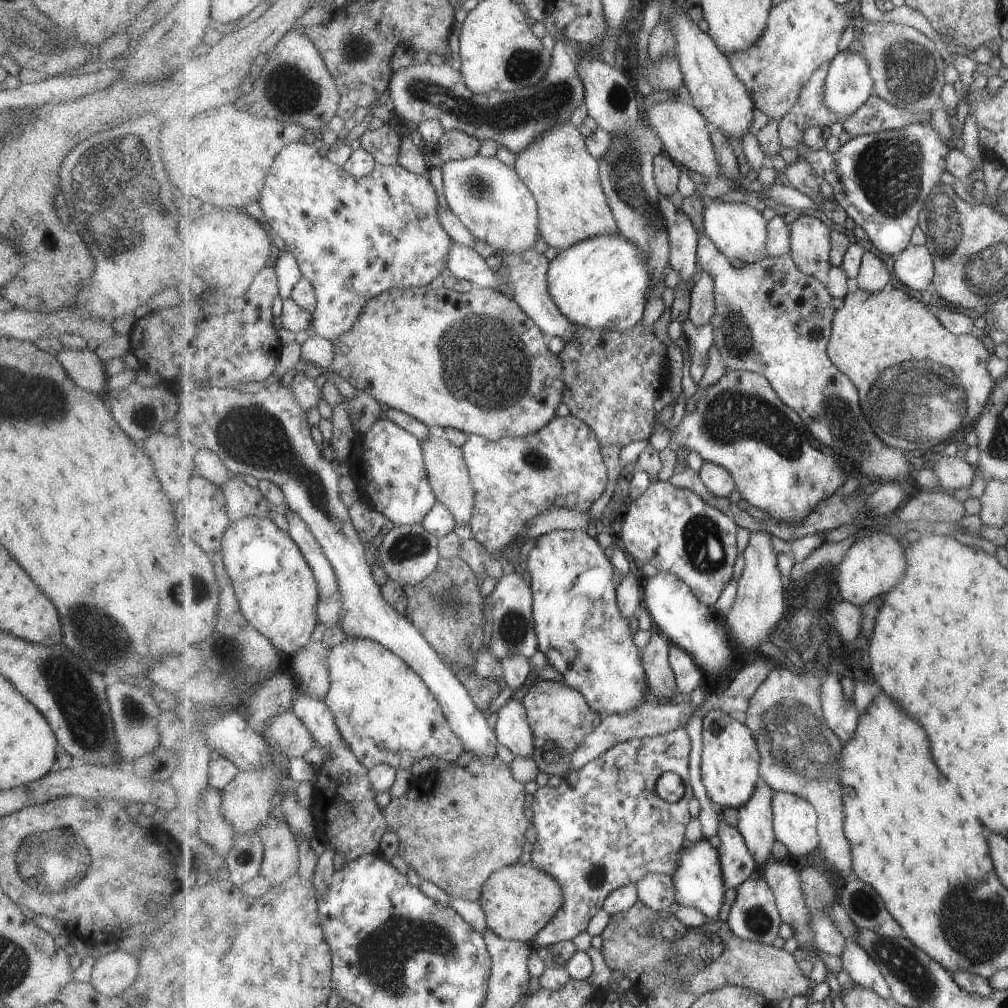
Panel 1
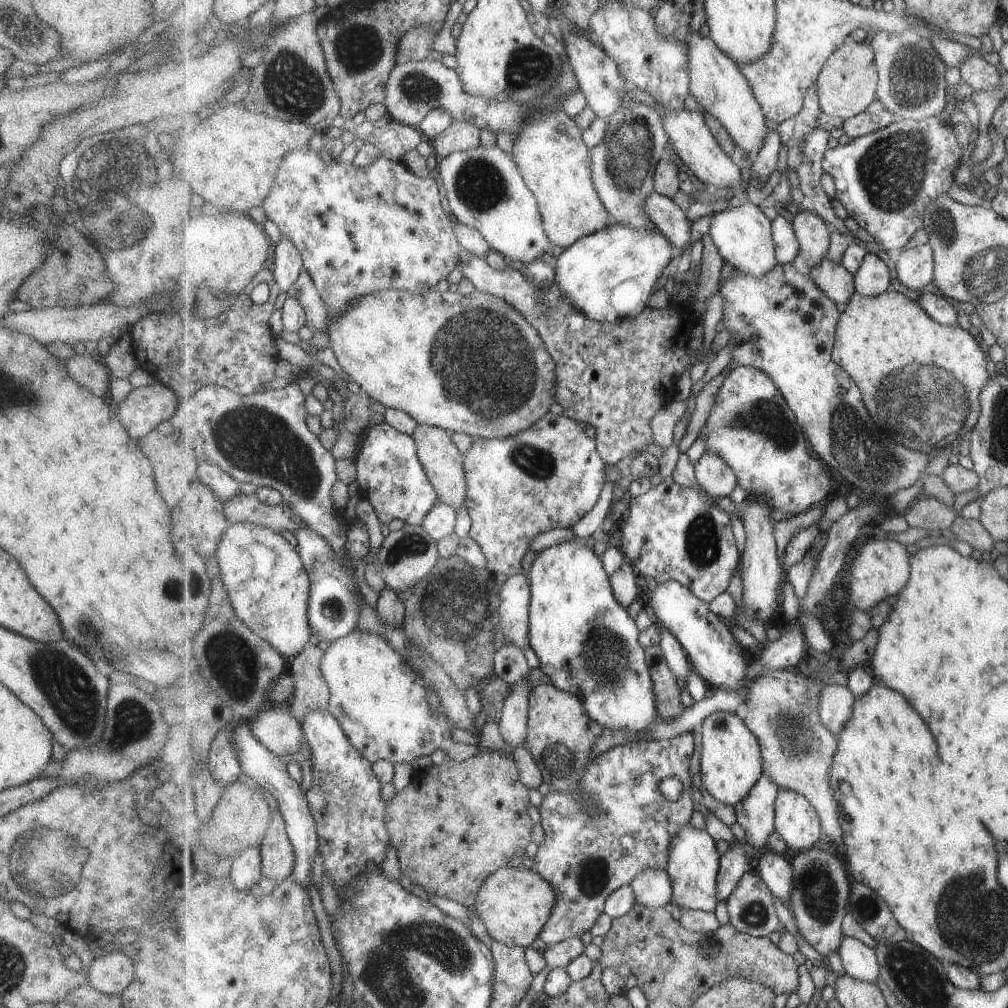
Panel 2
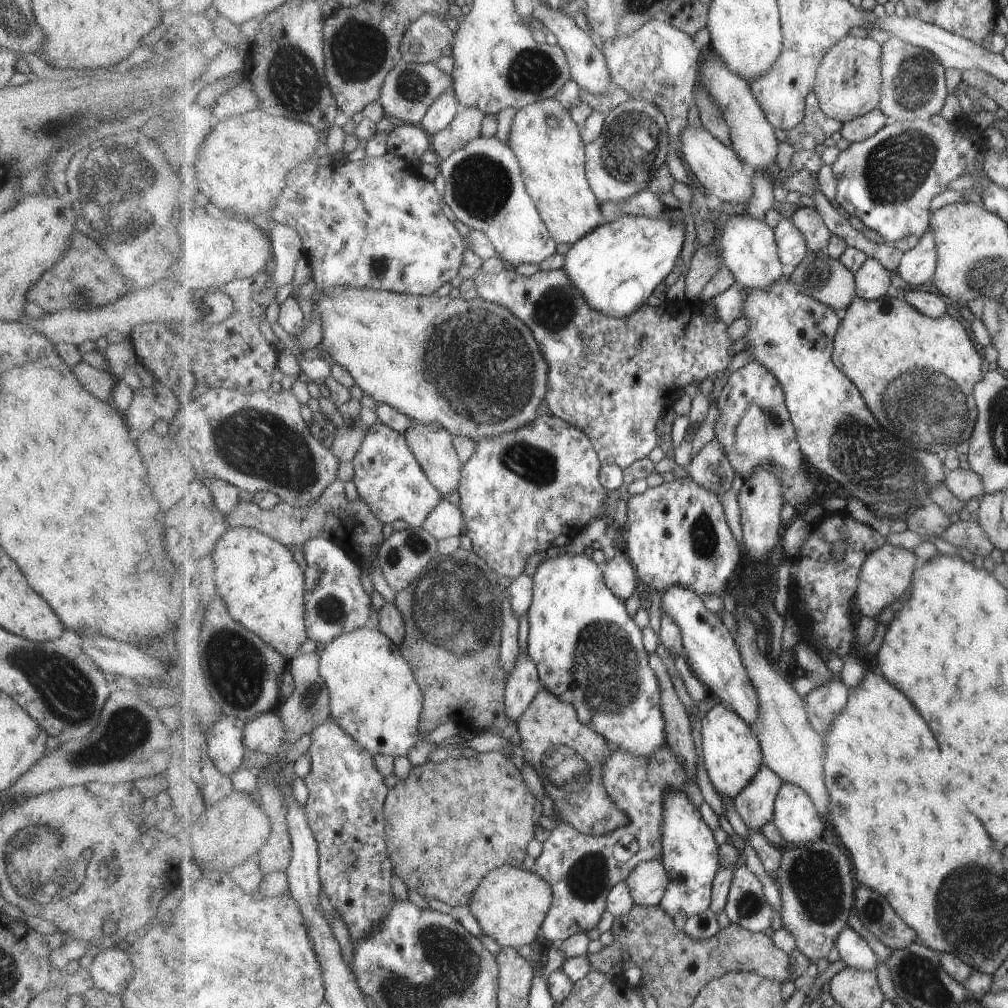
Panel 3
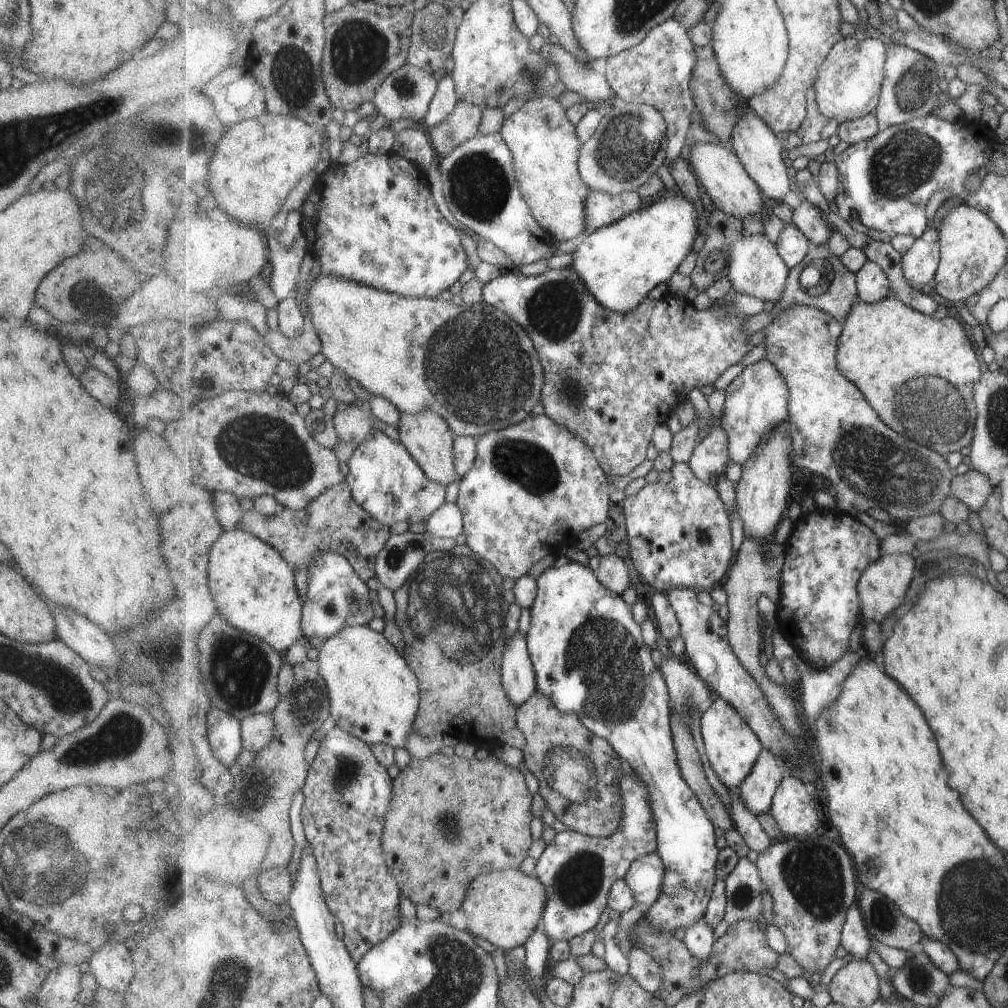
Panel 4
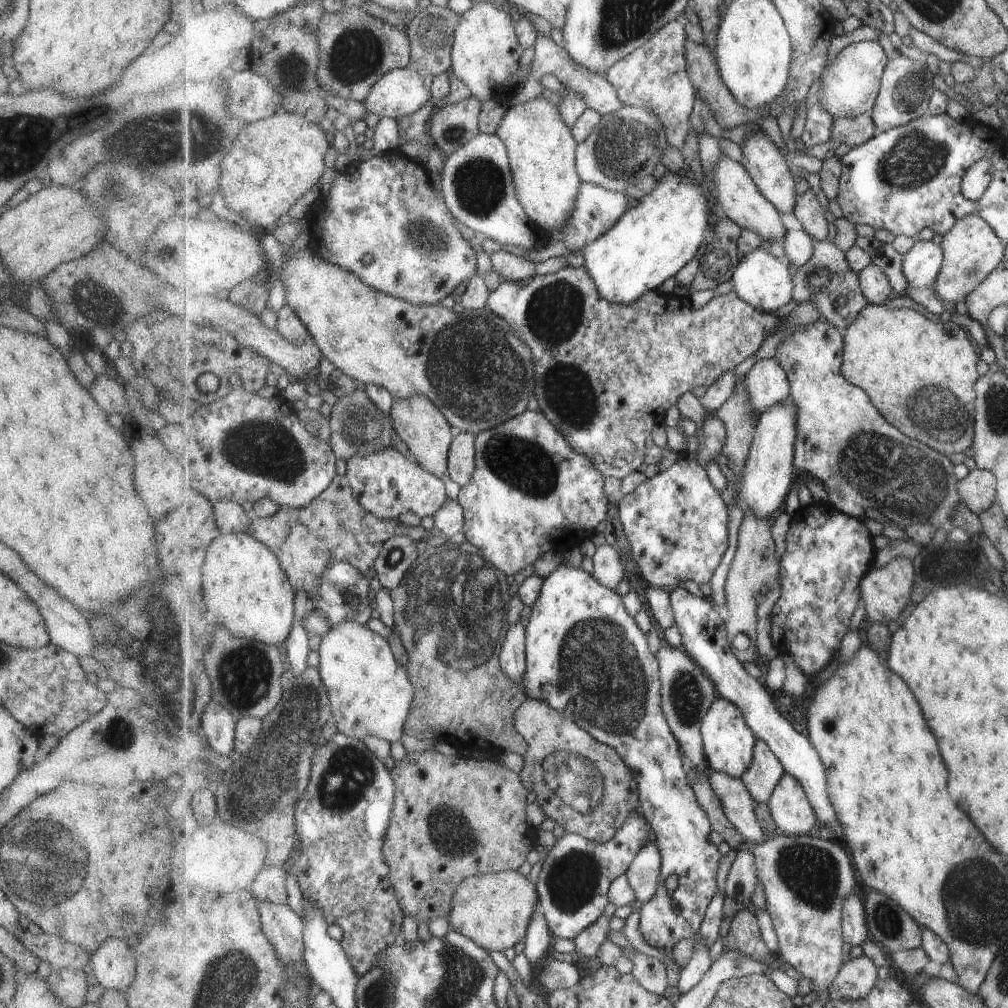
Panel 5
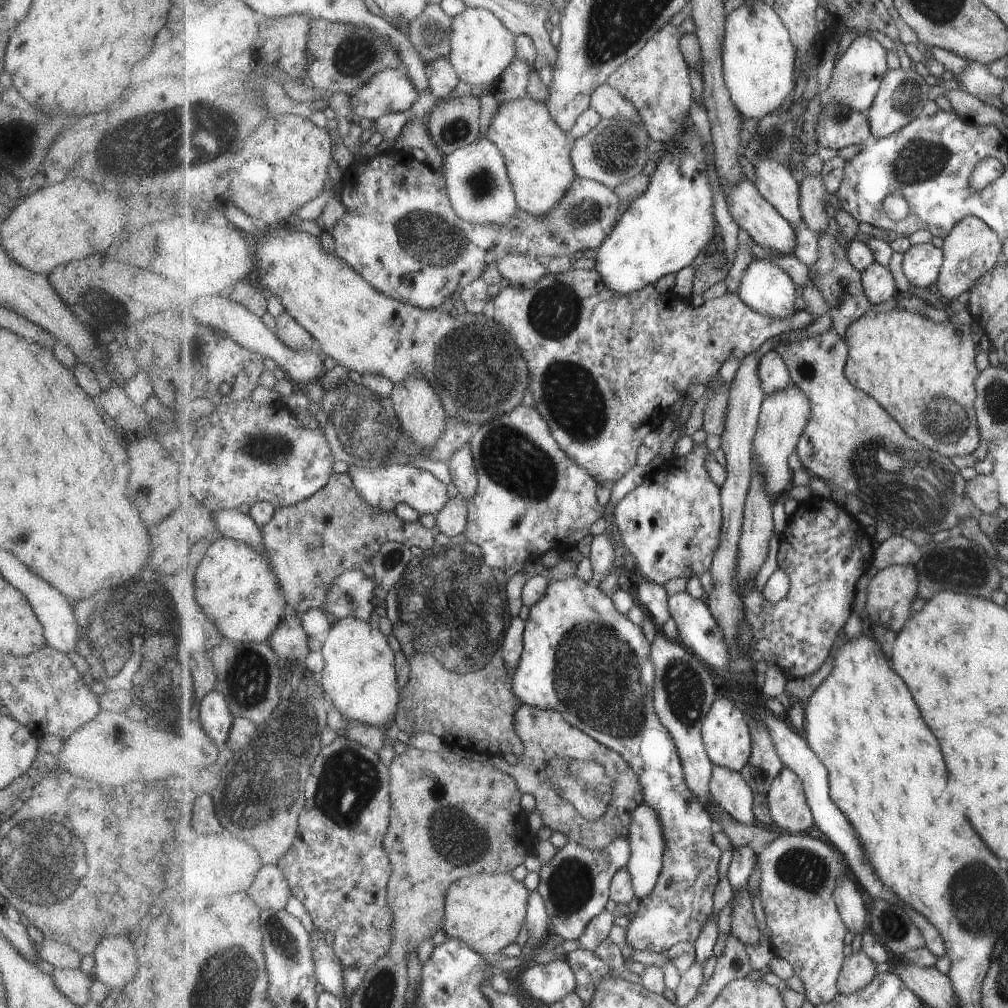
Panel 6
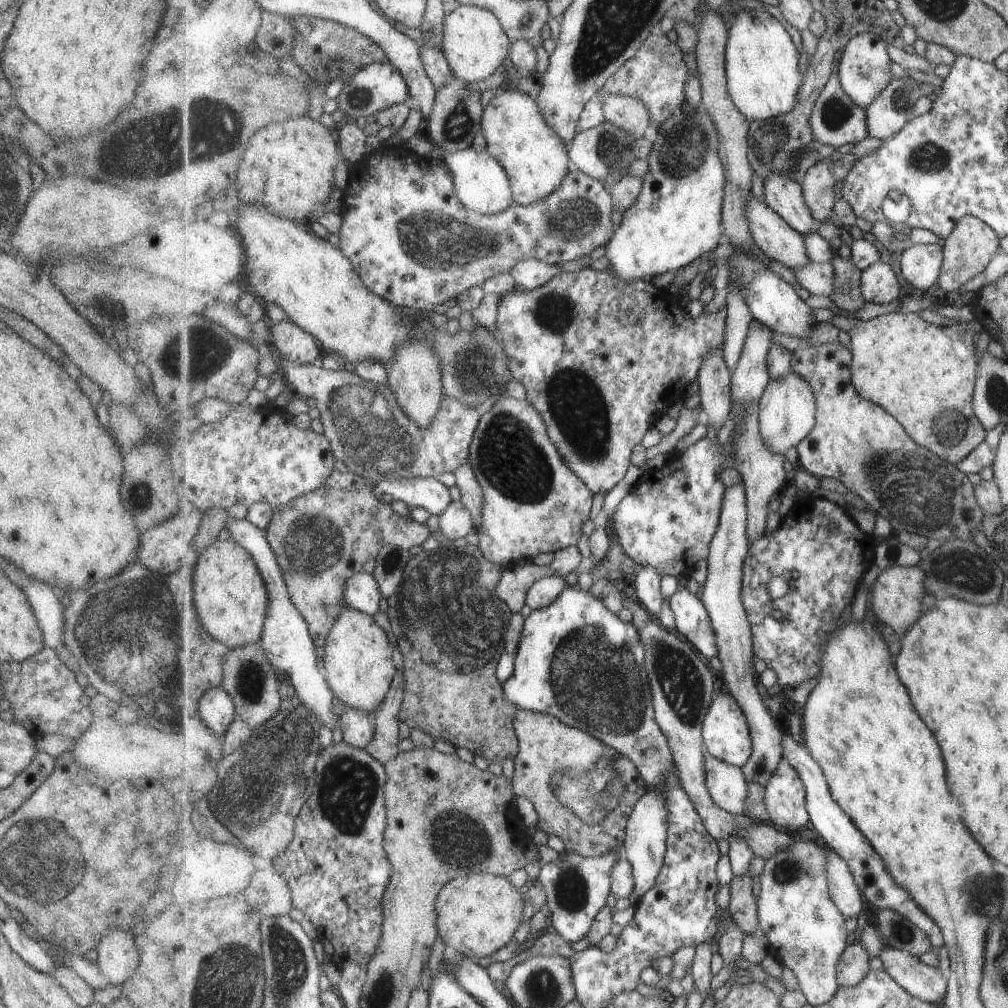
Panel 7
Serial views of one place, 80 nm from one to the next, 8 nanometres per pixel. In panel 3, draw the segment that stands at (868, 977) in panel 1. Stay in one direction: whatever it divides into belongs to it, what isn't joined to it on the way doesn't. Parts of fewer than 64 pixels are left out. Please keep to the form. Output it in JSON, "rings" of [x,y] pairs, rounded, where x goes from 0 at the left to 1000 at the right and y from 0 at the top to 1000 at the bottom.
{"rings":[[[842,917],[830,932],[829,940],[832,942],[834,952],[842,959],[855,963],[868,963],[870,956],[874,954],[860,932]]]}

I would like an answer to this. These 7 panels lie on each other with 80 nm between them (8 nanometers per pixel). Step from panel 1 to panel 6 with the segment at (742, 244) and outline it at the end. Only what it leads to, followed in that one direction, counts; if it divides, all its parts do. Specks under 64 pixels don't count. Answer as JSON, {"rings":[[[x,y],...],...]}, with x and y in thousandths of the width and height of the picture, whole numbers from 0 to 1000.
{"rings":[[[751,256],[737,275],[733,294],[753,312],[781,316],[792,309],[789,306],[793,293],[791,286],[777,266],[765,262],[763,258]]]}

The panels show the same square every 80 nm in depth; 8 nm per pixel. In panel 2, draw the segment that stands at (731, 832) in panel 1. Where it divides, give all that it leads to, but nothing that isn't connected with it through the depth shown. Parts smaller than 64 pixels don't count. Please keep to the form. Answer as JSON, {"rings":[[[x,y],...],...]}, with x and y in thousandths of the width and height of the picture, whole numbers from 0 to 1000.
{"rings":[[[731,832],[724,836],[724,843],[714,853],[711,883],[712,895],[721,894],[731,881],[732,873],[745,861],[744,841]]]}

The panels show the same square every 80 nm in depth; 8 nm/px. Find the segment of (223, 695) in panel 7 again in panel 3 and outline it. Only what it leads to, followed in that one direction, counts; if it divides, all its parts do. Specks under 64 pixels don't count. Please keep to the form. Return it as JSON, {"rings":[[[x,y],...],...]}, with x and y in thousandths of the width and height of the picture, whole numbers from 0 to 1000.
{"rings":[[[219,709],[205,726],[206,748],[215,762],[229,769],[243,752],[242,723],[246,715],[231,709]]]}

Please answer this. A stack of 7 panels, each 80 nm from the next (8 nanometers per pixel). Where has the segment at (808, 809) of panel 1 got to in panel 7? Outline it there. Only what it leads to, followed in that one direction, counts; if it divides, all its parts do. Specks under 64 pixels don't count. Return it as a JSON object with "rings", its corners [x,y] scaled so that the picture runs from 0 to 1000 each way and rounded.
{"rings":[[[776,754],[759,782],[759,797],[768,819],[788,825],[804,815],[798,775],[783,754]]]}

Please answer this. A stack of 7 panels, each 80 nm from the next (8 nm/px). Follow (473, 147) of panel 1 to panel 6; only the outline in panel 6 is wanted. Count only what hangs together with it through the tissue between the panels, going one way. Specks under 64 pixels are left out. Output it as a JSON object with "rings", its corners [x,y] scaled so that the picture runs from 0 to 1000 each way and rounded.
{"rings":[[[434,94],[425,117],[428,141],[440,155],[470,142],[478,132],[477,99],[472,94]]]}

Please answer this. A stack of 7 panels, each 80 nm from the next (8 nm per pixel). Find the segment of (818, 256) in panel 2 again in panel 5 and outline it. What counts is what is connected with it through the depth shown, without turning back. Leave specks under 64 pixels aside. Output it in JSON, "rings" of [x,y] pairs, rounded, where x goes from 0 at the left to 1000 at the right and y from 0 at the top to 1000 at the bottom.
{"rings":[[[801,188],[792,196],[790,207],[788,208],[790,216],[795,220],[799,227],[810,239],[817,239],[822,234],[822,220],[818,214],[818,208],[813,200],[811,190]]]}

